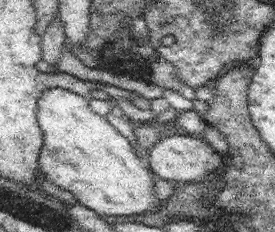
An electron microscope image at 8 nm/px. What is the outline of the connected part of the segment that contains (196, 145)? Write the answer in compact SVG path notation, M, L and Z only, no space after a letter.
M175 134L160 138L160 141L150 148L146 162L150 162L147 165L150 165L157 178L186 184L186 182L193 182L196 179L206 182L211 176L216 176L219 173L218 170L222 169L224 156L202 139Z

